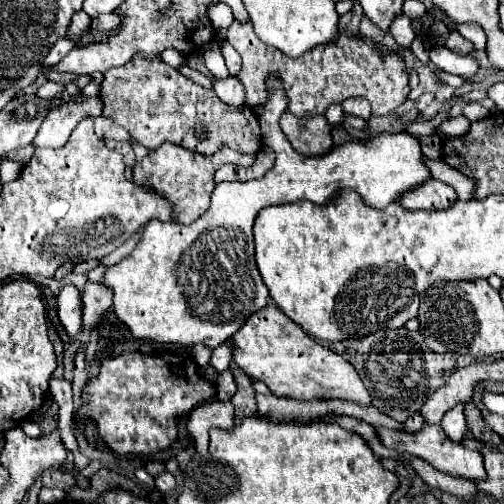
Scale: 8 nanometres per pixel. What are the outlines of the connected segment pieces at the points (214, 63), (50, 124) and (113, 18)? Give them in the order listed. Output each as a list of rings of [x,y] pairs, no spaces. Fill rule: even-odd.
[[[210,41],[202,47],[202,57],[206,61],[208,71],[212,73],[212,77],[220,79],[220,77],[228,77],[228,69],[224,65],[224,57],[220,53],[220,47],[216,45],[216,41]]]
[[[92,97],[82,105],[64,103],[60,109],[50,111],[50,115],[46,117],[46,123],[42,123],[38,135],[34,137],[34,147],[60,149],[68,141],[72,129],[78,125],[78,121],[84,115],[98,117],[102,115],[102,109],[104,109],[104,103],[100,97]]]
[[[108,13],[108,15],[100,15],[100,17],[96,17],[94,21],[92,21],[92,29],[94,31],[112,31],[112,29],[116,29],[116,25],[122,21],[122,17],[118,15],[118,13]]]

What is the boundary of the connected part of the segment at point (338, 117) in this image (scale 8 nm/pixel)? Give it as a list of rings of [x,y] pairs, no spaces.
[[[336,103],[336,105],[330,105],[326,111],[324,111],[324,117],[330,125],[338,125],[342,123],[342,105]]]

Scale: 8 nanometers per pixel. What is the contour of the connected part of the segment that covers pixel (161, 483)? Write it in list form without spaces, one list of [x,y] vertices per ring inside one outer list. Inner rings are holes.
[[[168,471],[156,475],[154,481],[156,481],[156,487],[158,487],[162,493],[172,493],[172,491],[176,489],[176,479],[174,479],[174,475],[168,473]]]

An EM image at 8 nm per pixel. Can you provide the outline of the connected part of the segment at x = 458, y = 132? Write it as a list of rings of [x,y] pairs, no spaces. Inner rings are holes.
[[[464,115],[462,117],[454,117],[454,119],[448,119],[444,125],[441,125],[436,131],[436,135],[449,134],[451,137],[461,137],[469,131],[470,124],[470,121]]]

